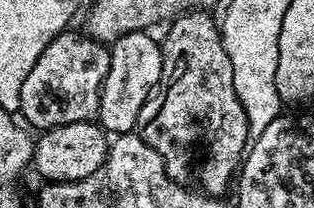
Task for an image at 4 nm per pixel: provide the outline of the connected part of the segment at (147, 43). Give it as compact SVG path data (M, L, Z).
M146 31L128 32L109 44L108 77L104 77L96 119L102 130L111 136L131 134L139 126L146 98L153 91L155 94L162 82L162 48L159 40L150 35Z

